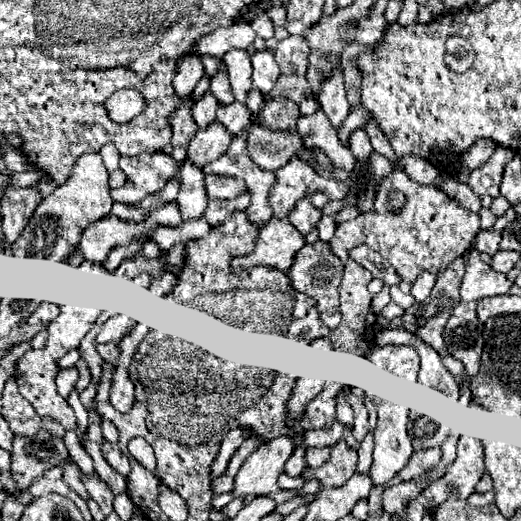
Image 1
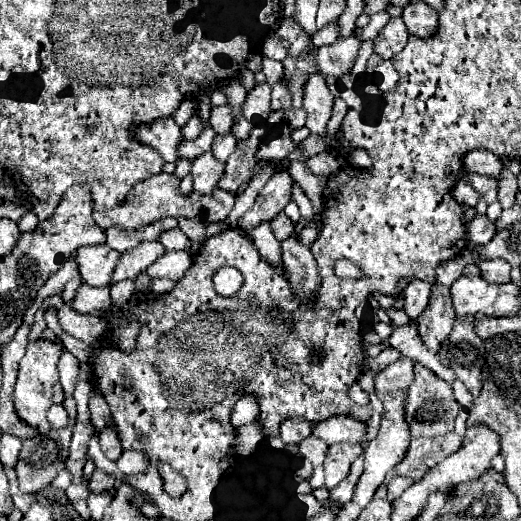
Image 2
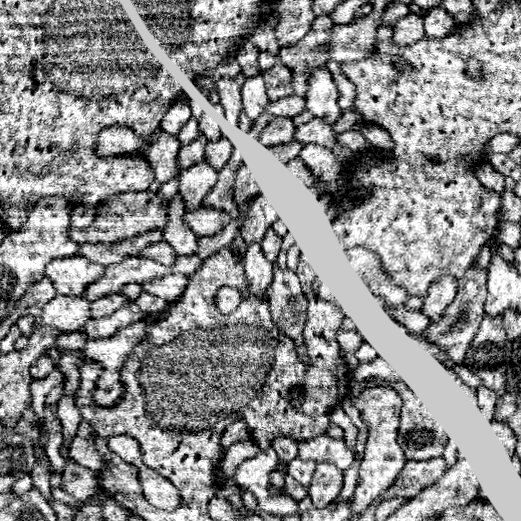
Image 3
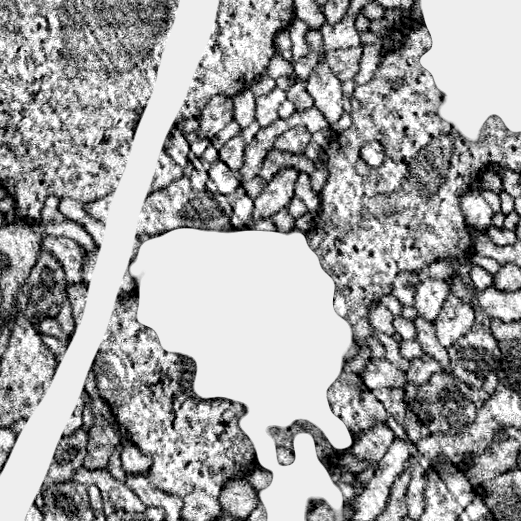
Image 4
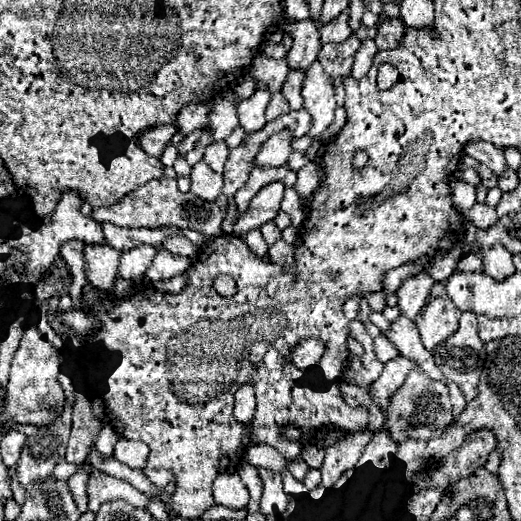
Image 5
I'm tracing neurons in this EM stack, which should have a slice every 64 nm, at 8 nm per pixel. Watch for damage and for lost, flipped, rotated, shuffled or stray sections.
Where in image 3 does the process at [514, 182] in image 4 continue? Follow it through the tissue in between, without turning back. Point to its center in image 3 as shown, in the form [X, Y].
[503, 143]

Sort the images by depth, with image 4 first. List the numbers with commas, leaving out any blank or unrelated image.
4, 5, 2, 3, 1

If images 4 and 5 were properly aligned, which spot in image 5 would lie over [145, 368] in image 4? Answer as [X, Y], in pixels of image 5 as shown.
[138, 363]

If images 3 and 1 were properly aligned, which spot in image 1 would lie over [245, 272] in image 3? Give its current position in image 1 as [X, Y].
[263, 238]

